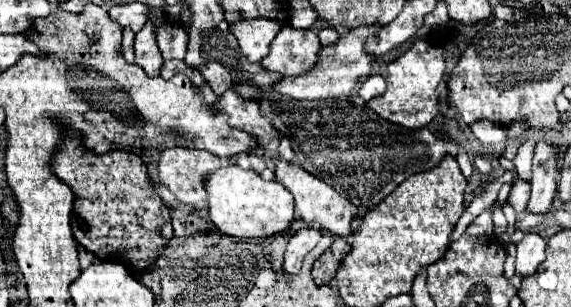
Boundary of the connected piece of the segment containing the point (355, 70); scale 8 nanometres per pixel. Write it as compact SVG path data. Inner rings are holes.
M380 24L376 26L362 26L356 28L344 36L340 36L340 40L332 46L324 46L320 52L320 58L316 62L316 66L312 68L312 72L296 76L296 78L284 78L282 82L274 84L274 90L278 90L280 94L286 94L290 98L296 100L326 100L326 98L338 98L340 94L352 94L358 80L370 76L372 64L374 64L374 56L366 52L364 42L368 36L376 34L380 30Z

